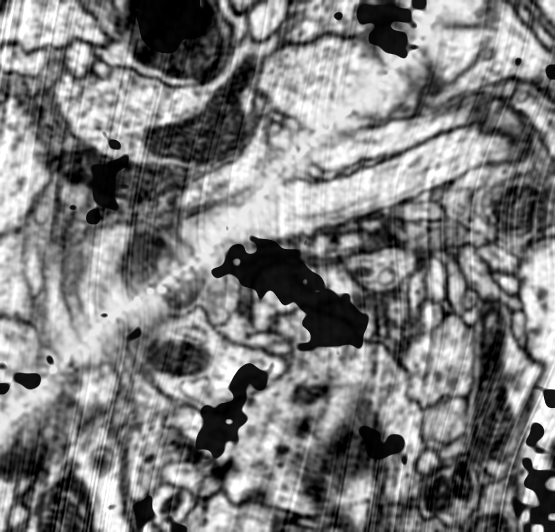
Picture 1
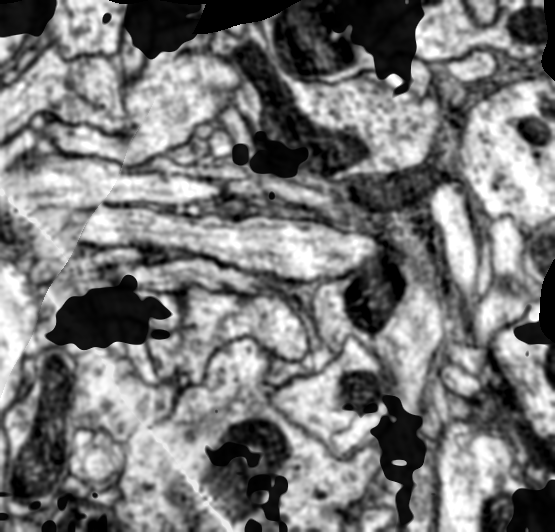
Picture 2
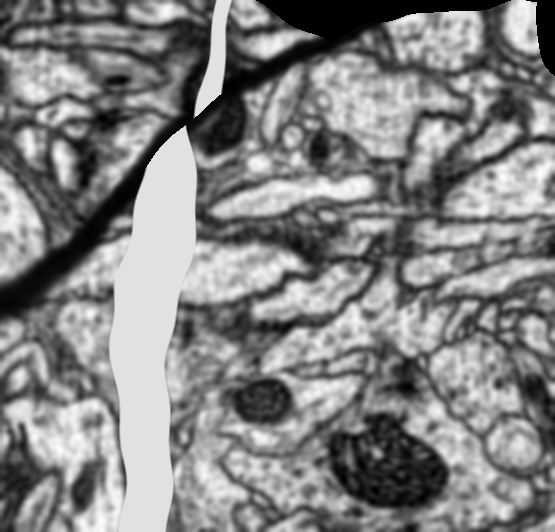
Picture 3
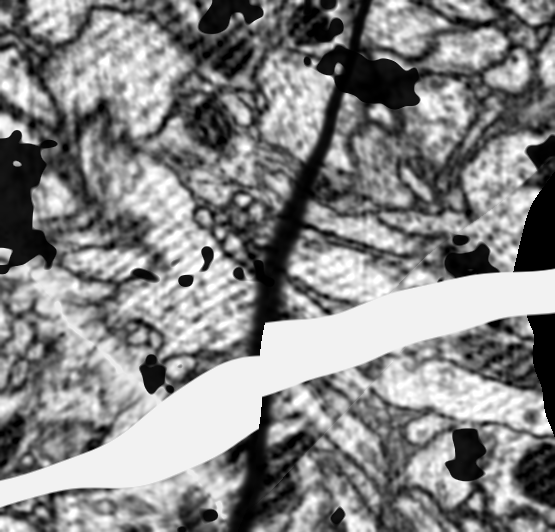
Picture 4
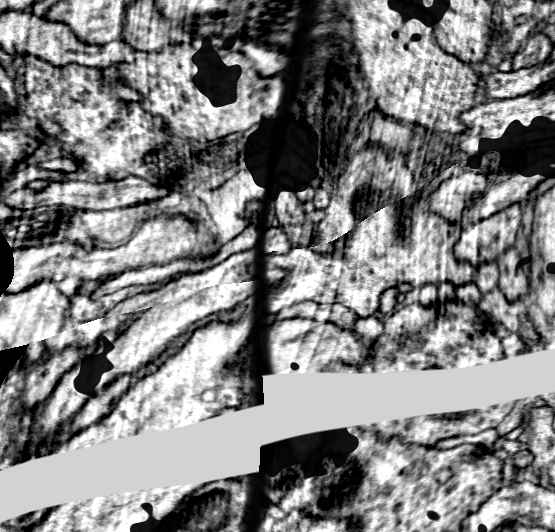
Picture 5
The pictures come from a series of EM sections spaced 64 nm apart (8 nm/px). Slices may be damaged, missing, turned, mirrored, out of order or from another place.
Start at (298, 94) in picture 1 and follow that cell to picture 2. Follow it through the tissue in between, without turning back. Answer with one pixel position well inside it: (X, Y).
(169, 99)

